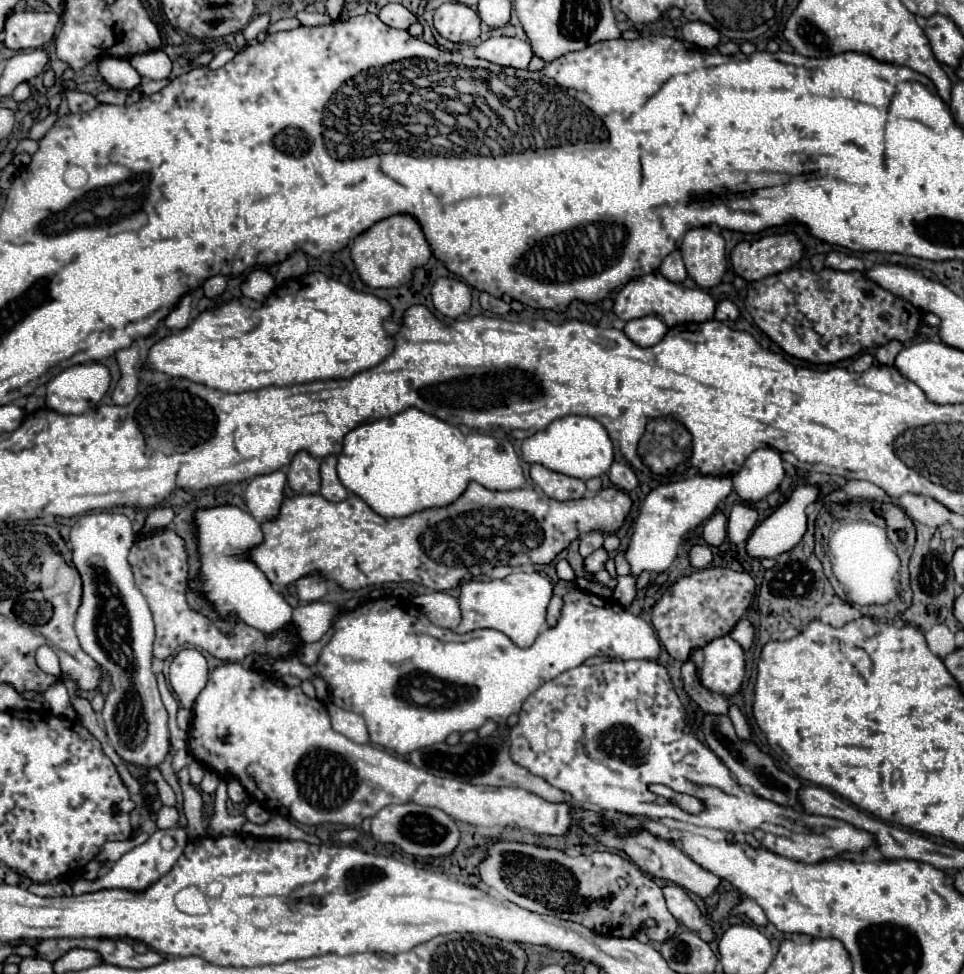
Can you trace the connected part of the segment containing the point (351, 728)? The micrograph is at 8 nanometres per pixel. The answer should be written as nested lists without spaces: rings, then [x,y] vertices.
[[[330,704],[330,720],[332,720],[332,728],[348,736],[352,742],[358,742],[358,744],[368,742],[368,730],[362,716]]]

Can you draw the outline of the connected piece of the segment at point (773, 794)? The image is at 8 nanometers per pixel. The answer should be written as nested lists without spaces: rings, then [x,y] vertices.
[[[706,714],[702,718],[702,732],[706,738],[708,748],[720,758],[720,762],[734,774],[734,778],[738,780],[740,786],[750,788],[756,796],[766,798],[770,802],[776,802],[784,808],[794,808],[794,810],[802,810],[800,804],[800,788],[802,782],[796,776],[786,774],[784,770],[780,770],[774,762],[774,758],[766,752],[762,752],[752,740],[740,740],[734,732],[734,726],[730,722],[730,718],[726,714]]]

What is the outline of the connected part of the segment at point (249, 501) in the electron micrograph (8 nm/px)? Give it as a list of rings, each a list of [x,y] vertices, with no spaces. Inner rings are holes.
[[[282,470],[256,476],[244,494],[246,510],[262,524],[264,520],[276,518],[280,504],[282,504],[282,492],[286,484],[286,474]]]

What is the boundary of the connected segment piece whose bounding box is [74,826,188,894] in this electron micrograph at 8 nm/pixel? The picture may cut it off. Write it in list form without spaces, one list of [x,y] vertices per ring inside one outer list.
[[[170,828],[170,830],[156,830],[148,842],[132,848],[126,852],[114,866],[110,866],[108,872],[98,876],[96,880],[76,880],[74,882],[74,894],[86,894],[86,892],[96,892],[104,888],[124,888],[124,890],[144,890],[150,884],[154,884],[160,876],[170,872],[172,864],[180,858],[182,850],[188,844],[188,834],[184,828]]]

